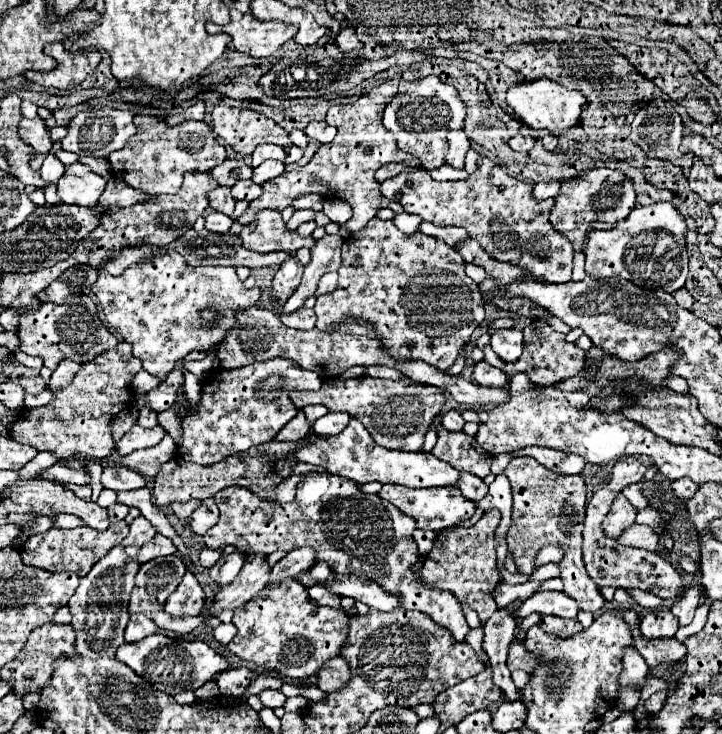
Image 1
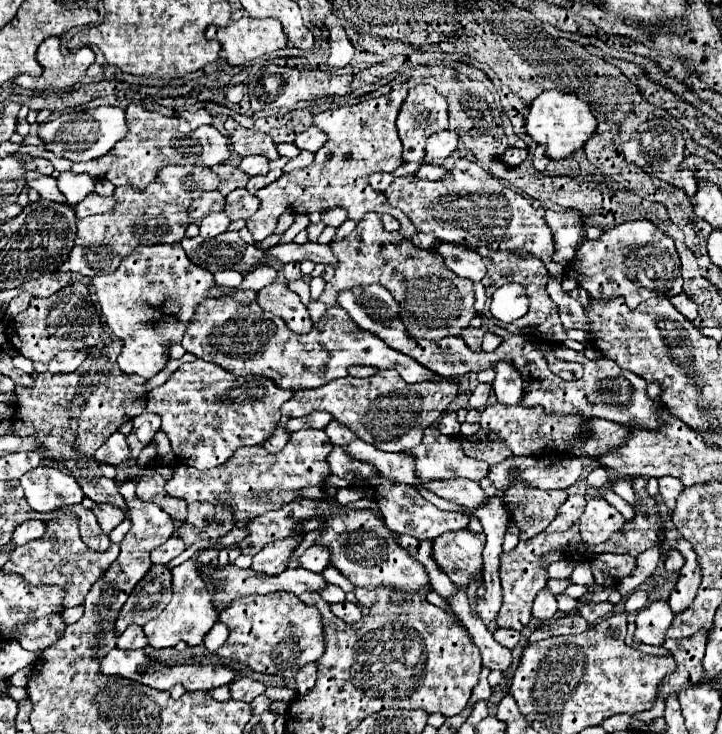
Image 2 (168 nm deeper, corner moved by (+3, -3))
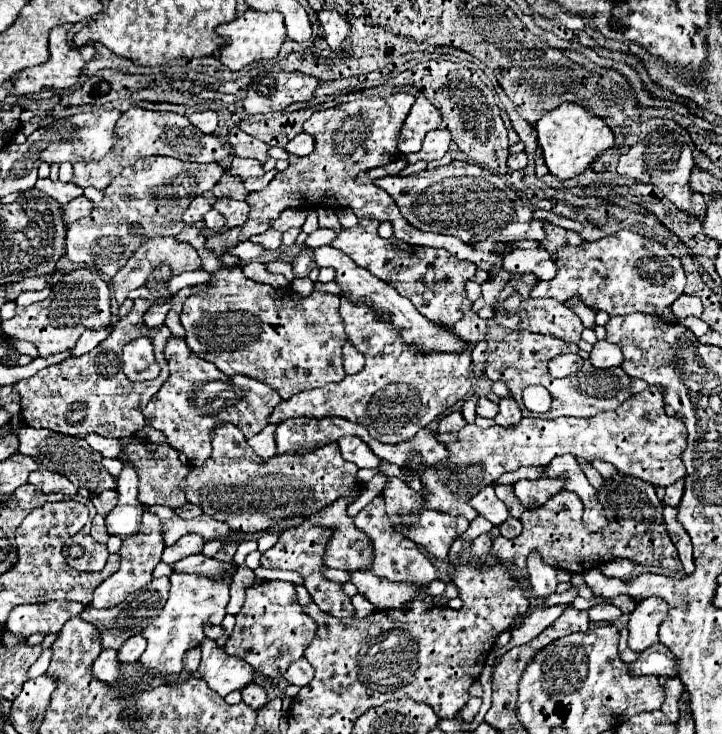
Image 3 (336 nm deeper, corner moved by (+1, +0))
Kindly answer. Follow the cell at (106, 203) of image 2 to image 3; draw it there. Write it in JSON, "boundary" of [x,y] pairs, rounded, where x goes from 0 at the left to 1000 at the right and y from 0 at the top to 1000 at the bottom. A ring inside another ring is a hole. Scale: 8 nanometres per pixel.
{"boundary":[[[107,268],[98,277],[84,279],[84,290],[87,290],[90,309],[98,307],[101,301],[112,298],[112,296],[120,296],[120,290],[126,290],[126,285],[129,285],[129,277],[123,271],[118,271],[118,268]]]}

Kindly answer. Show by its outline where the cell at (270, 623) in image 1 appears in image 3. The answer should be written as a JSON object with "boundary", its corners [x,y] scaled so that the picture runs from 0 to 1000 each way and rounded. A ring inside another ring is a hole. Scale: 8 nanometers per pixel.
{"boundary":[[[364,792],[342,800],[342,816],[328,838],[328,851],[312,879],[312,887],[317,892],[334,895],[350,906],[353,914],[370,922],[389,922],[403,901],[420,895],[422,881],[436,868],[439,851],[434,851],[434,843],[428,843],[417,824],[411,824],[406,802],[406,794],[398,792]]]}

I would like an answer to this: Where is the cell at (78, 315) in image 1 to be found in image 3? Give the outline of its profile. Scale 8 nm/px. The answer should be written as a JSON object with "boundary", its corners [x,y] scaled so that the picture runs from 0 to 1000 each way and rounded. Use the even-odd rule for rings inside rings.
{"boundary":[[[104,366],[84,380],[84,388],[79,388],[79,394],[73,394],[73,399],[62,410],[46,413],[40,418],[24,418],[18,435],[1,437],[1,448],[12,459],[46,467],[54,475],[57,486],[68,486],[73,481],[104,473],[118,448],[140,448],[151,443],[151,410],[151,388],[137,372],[123,366]]]}

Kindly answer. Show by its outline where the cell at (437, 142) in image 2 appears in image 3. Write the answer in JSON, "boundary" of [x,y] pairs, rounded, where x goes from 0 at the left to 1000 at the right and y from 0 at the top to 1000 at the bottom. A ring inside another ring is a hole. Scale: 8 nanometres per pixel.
{"boundary":[[[602,176],[602,178],[594,178],[589,187],[586,187],[586,200],[583,206],[578,208],[566,208],[566,211],[558,211],[558,217],[564,222],[578,222],[578,219],[602,219],[602,217],[611,217],[619,206],[622,206],[622,195],[625,195],[625,181],[616,178],[616,176]]]}

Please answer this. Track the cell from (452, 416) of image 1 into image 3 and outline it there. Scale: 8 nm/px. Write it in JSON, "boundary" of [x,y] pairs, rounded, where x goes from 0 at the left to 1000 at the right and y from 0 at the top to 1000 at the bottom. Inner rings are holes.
{"boundary":[[[627,560],[622,565],[616,565],[611,574],[608,574],[608,590],[619,590],[619,587],[633,587],[633,584],[641,584],[647,576],[641,571],[641,565],[636,560]]]}

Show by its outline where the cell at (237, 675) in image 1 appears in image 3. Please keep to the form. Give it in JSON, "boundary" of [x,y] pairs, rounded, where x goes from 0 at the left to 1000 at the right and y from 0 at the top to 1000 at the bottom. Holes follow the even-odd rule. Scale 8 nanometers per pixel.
{"boundary":[[[345,933],[345,939],[337,939],[334,941],[337,944],[337,958],[339,960],[345,960],[348,966],[361,966],[367,958],[370,958],[370,947],[367,947],[367,941],[364,941],[364,936],[359,936],[359,933]]]}

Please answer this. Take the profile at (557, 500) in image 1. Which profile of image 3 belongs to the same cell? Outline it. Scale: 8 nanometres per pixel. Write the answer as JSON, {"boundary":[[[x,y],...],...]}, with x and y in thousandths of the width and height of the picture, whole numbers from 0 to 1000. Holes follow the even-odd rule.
{"boundary":[[[830,822],[830,824],[816,830],[816,843],[821,849],[830,849],[830,846],[846,846],[849,849],[857,841],[860,841],[860,832],[852,824],[846,824],[846,822]]]}

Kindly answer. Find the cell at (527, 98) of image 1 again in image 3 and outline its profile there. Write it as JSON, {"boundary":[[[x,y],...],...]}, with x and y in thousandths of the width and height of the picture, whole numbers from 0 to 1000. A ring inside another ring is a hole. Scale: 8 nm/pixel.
{"boundary":[[[780,140],[777,146],[755,154],[744,170],[744,195],[752,203],[752,214],[758,222],[758,230],[771,244],[783,247],[791,241],[805,238],[810,230],[816,230],[841,203],[852,200],[849,178],[838,170],[835,162],[816,157],[813,149],[799,146],[794,140]]]}

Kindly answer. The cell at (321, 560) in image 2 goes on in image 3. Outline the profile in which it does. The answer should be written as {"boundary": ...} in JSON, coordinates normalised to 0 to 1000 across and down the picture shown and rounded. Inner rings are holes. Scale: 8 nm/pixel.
{"boundary":[[[481,680],[464,683],[456,688],[456,693],[447,693],[422,707],[463,722],[461,737],[456,737],[456,748],[450,751],[453,772],[478,778],[514,775],[517,740],[481,702]]]}

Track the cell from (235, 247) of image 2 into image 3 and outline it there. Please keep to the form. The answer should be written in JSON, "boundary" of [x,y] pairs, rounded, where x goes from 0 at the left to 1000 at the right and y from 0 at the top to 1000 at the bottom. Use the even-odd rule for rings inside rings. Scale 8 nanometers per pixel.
{"boundary":[[[276,339],[273,345],[276,345],[276,350],[278,350],[278,366],[281,366],[281,369],[295,372],[295,369],[306,366],[303,350],[301,350],[298,345],[292,345],[292,342],[287,342],[287,339]]]}

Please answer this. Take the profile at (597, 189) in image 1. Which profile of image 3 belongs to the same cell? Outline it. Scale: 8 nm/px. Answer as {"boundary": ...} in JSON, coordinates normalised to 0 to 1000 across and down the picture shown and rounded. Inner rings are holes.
{"boundary":[[[755,304],[752,312],[755,312],[758,323],[747,334],[755,337],[763,347],[771,345],[771,339],[780,337],[780,334],[805,334],[807,331],[802,317],[796,317],[796,315],[783,315],[783,312],[777,312],[771,307],[763,307],[763,304]]]}

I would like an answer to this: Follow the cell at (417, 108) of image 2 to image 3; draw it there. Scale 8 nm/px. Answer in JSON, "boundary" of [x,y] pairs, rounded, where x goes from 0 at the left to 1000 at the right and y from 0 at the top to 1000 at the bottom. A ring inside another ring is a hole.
{"boundary":[[[586,129],[578,132],[550,189],[553,208],[578,208],[578,203],[583,203],[586,187],[597,176],[605,176],[608,168],[611,168],[611,154]]]}

